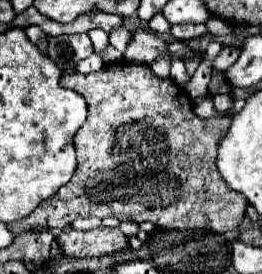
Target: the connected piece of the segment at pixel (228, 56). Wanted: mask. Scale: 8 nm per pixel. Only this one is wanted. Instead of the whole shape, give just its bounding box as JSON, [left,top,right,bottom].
[212,46,240,70]

